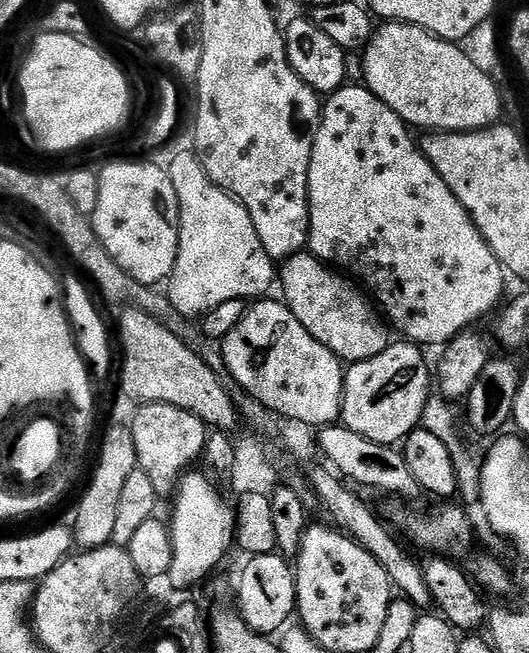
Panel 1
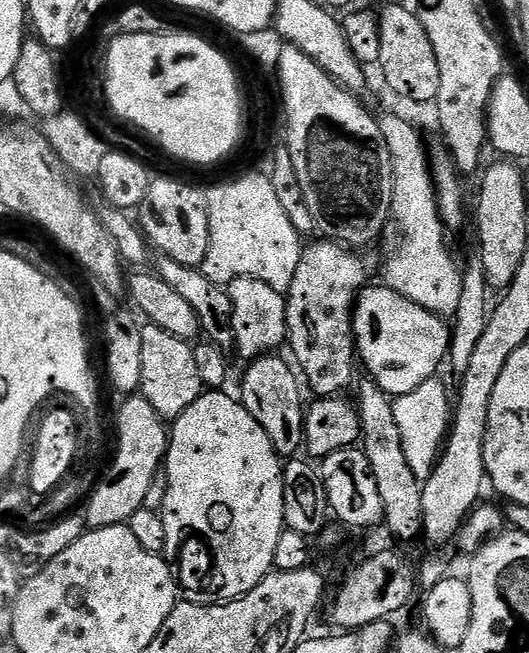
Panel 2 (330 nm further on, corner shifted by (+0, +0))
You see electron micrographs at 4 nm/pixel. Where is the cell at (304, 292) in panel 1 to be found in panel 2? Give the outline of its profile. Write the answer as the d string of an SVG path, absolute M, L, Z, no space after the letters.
M383 286L372 287L365 287L354 301L350 336L354 341L355 355L359 363L360 360L364 363L367 375L375 380L385 395L395 398L418 390L418 386L429 383L435 377L432 375L439 370L440 363L443 365L449 359L450 328L445 317L436 316L430 310L410 302L410 298Z

